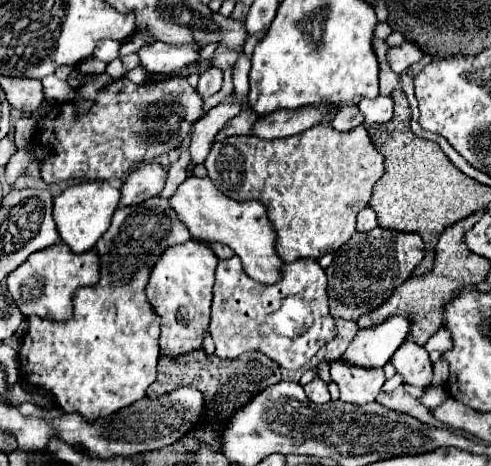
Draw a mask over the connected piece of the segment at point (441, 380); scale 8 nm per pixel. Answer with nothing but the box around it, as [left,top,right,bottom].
[433,360,449,386]

